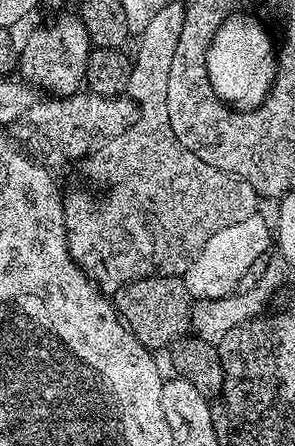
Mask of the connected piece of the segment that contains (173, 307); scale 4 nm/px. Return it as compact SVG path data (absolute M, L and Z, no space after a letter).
M147 276L130 282L115 293L114 303L125 326L149 350L167 349L177 340L189 335L192 327L193 299L179 276Z

